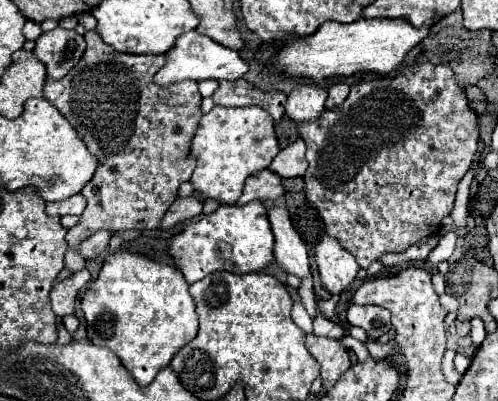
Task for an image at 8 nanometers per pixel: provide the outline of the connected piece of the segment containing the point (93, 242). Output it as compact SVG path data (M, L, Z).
M100 230L100 232L96 232L96 234L92 234L88 240L84 240L82 244L80 244L80 254L84 256L84 258L96 258L98 254L102 254L104 250L106 250L106 246L108 246L108 242L110 242L110 236L112 236L112 232L110 230Z

